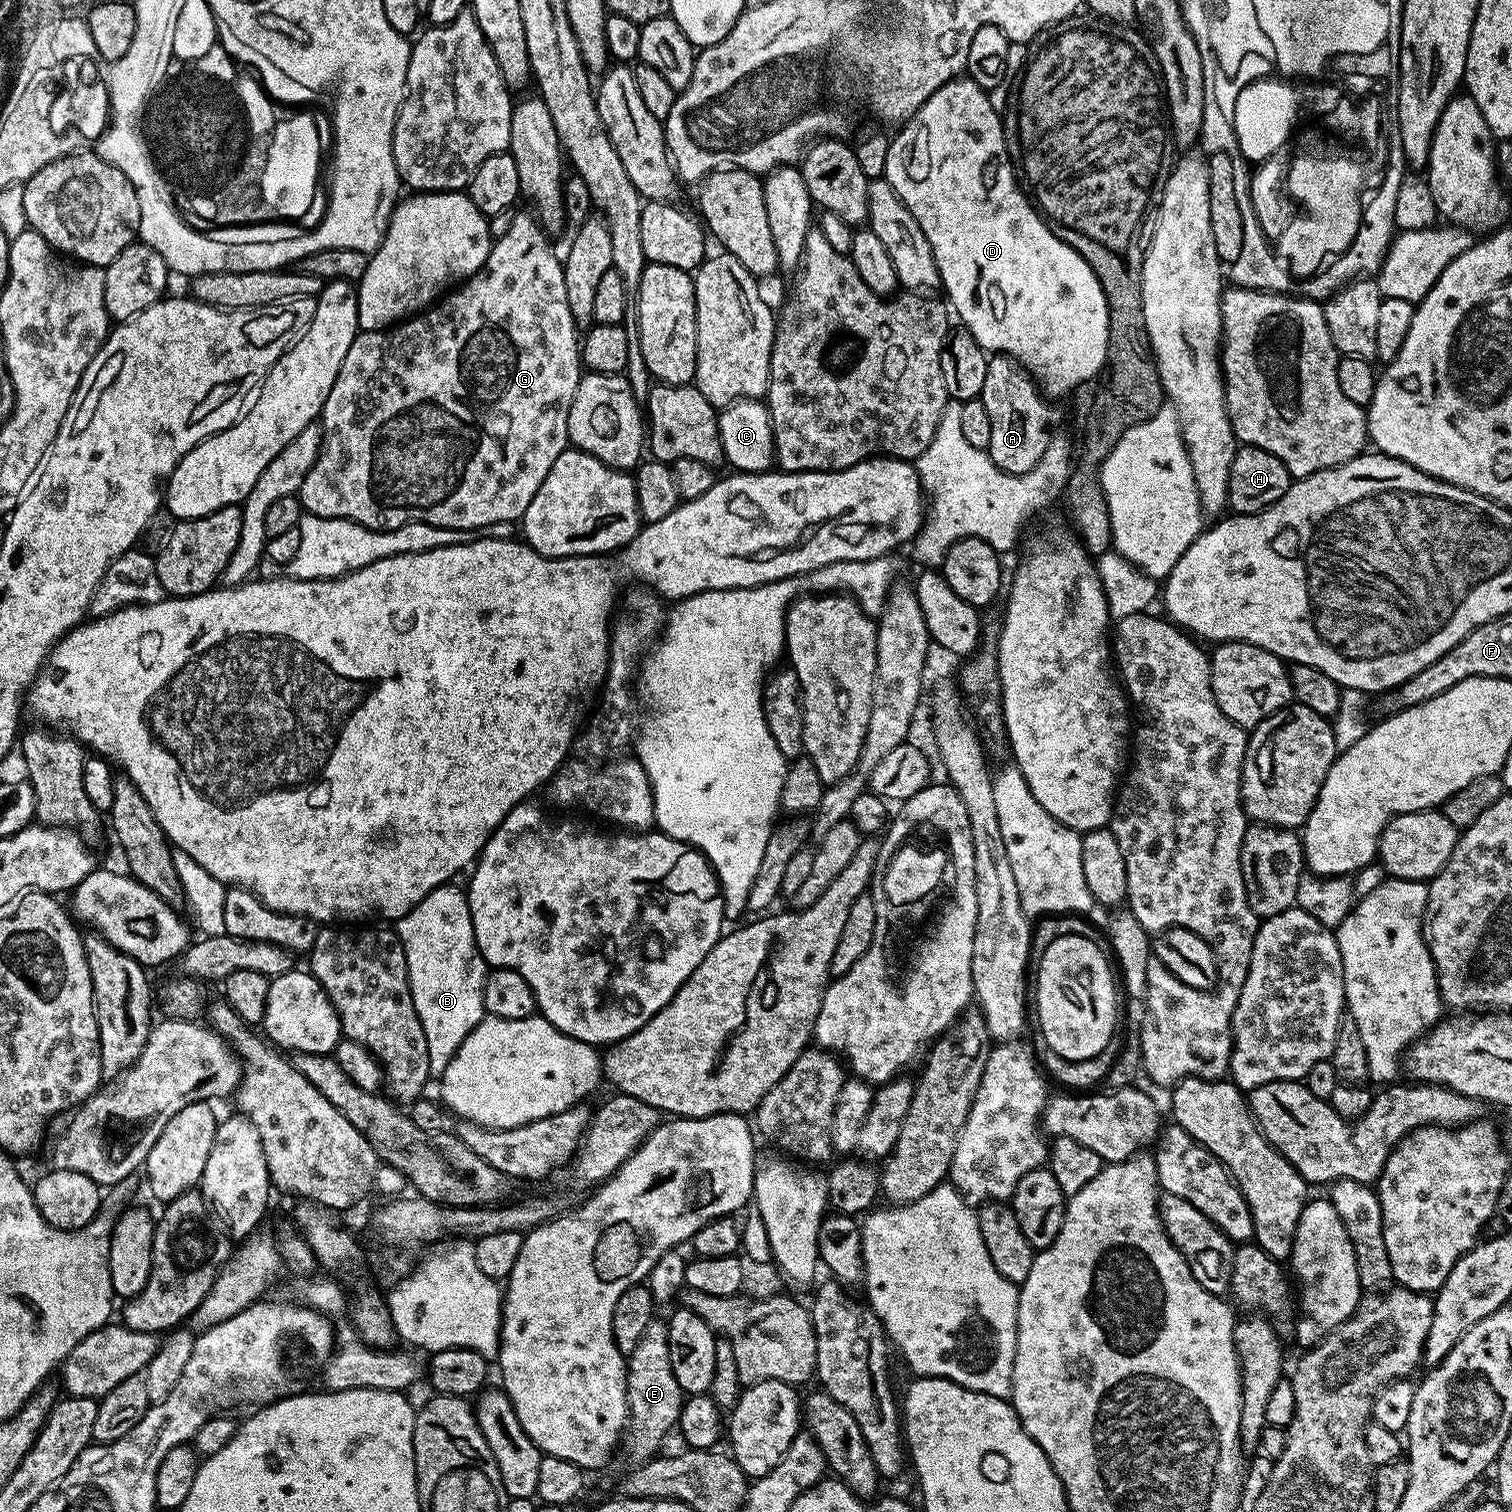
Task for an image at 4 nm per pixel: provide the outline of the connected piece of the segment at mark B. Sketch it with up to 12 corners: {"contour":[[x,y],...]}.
{"contour":[[449,882],[395,921],[432,1076],[484,1019],[490,965]]}

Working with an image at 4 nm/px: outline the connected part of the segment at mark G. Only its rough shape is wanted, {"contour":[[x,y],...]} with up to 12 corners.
{"contour":[[517,211],[483,266],[357,334],[307,515],[519,521],[582,375]]}

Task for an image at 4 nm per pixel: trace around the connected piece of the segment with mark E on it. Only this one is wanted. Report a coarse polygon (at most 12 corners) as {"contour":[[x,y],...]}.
{"contour":[[653,1318],[626,1358],[622,1452],[647,1464],[680,1423],[686,1394]]}

